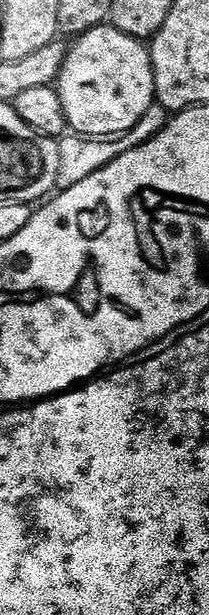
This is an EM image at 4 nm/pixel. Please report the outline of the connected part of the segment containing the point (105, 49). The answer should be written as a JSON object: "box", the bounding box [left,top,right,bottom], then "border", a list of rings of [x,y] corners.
{"box":[55,24,155,138],"border":[[[112,24],[96,26],[74,42],[77,43],[68,47],[65,62],[61,66],[61,75],[55,83],[68,129],[74,135],[86,138],[111,138],[133,130],[141,117],[155,106],[153,62],[149,59],[146,43],[119,32]]]}

